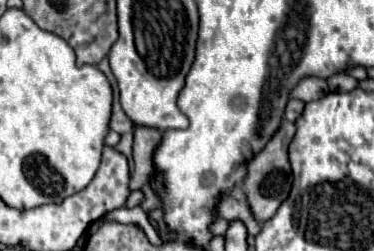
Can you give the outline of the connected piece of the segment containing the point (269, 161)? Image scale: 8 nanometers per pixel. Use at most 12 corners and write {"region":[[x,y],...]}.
{"region":[[295,125],[279,129],[247,163],[251,215],[271,219],[289,195],[287,161]]}

